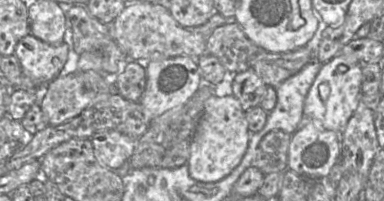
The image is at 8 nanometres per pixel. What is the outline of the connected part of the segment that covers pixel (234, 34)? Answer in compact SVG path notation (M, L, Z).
M234 20L223 24L207 37L205 52L215 56L223 65L226 72L237 74L252 69L264 81L267 86L278 86L280 83L298 73L311 61L312 51L308 45L288 52L269 52L255 45L243 32L239 24Z

